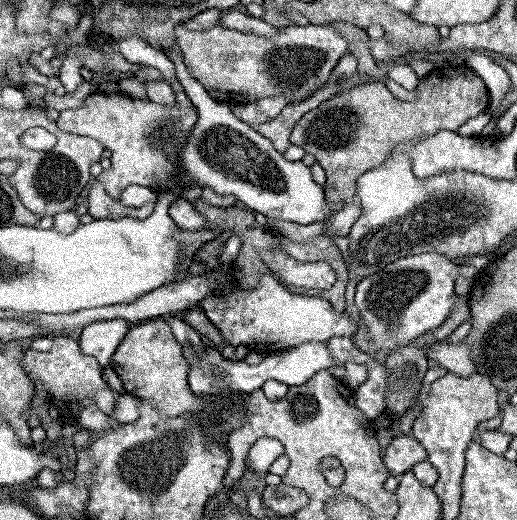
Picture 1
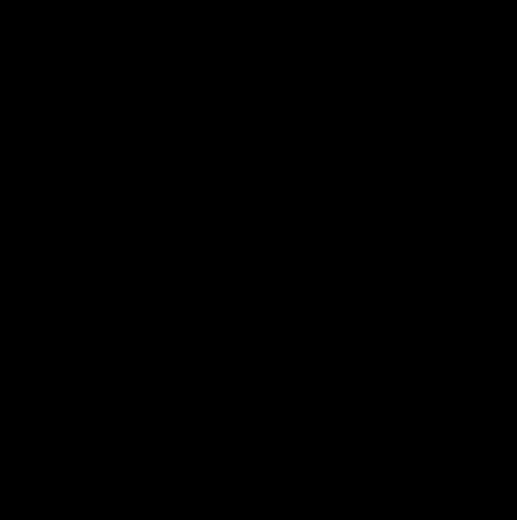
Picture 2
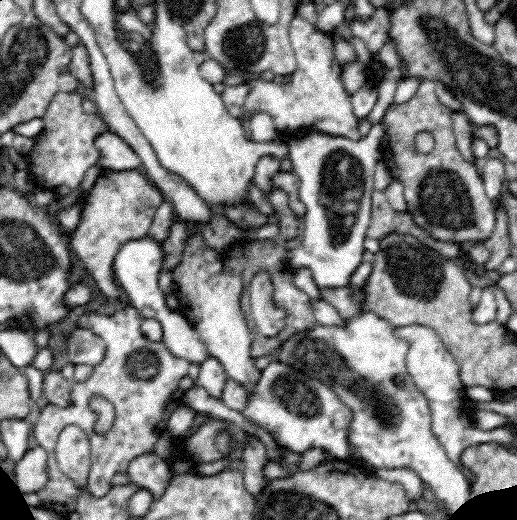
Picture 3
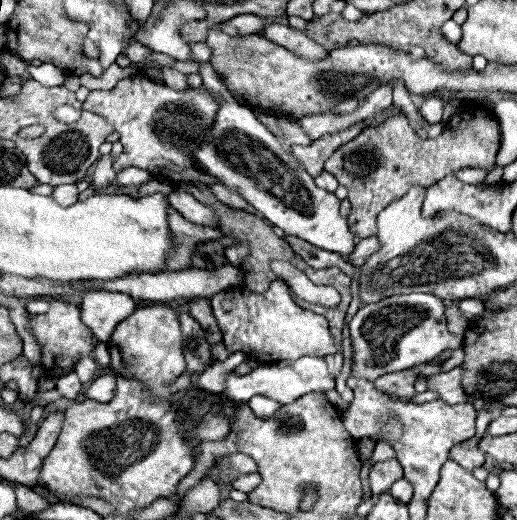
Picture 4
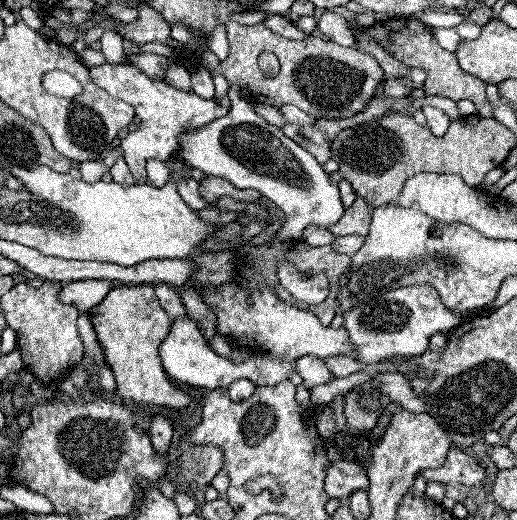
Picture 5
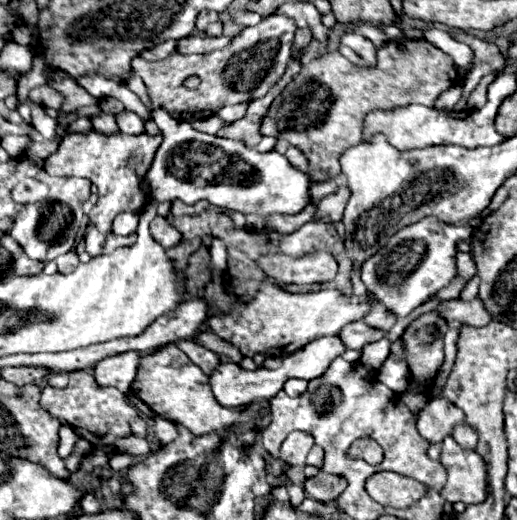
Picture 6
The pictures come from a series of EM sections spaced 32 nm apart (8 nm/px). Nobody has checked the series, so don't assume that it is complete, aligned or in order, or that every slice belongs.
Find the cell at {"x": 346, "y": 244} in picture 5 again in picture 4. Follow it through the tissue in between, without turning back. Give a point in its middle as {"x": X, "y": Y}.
{"x": 369, "y": 246}

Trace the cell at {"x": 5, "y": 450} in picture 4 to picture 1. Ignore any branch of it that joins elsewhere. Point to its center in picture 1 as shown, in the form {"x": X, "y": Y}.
{"x": 47, "y": 478}

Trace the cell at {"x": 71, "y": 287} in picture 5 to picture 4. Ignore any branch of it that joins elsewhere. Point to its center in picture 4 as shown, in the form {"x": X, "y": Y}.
{"x": 102, "y": 310}

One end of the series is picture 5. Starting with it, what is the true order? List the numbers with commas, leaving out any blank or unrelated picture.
5, 3, 6, 1, 4

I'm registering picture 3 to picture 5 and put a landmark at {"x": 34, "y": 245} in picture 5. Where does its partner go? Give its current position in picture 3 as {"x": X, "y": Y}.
{"x": 115, "y": 75}

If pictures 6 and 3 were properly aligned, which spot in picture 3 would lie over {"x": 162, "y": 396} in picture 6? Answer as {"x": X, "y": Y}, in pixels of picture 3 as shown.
{"x": 104, "y": 202}

